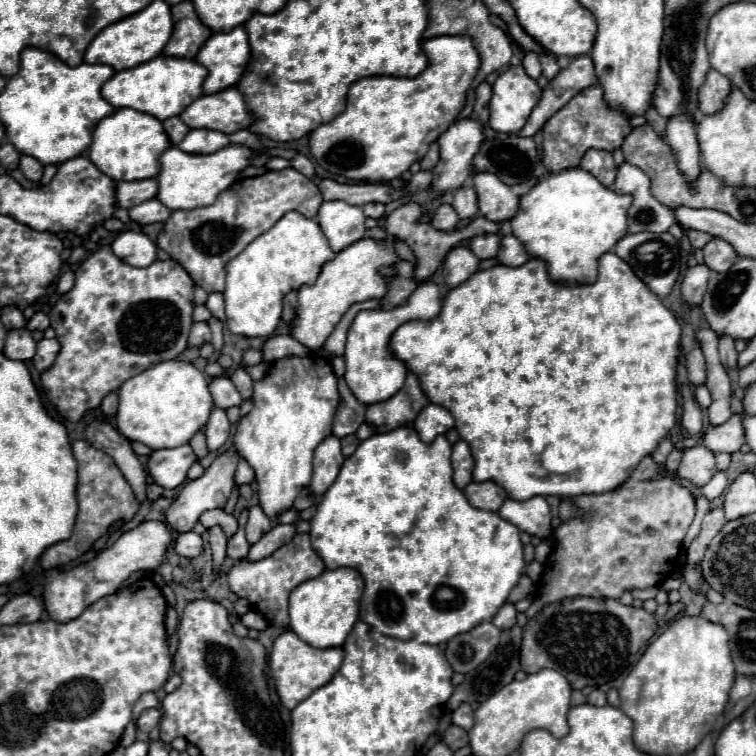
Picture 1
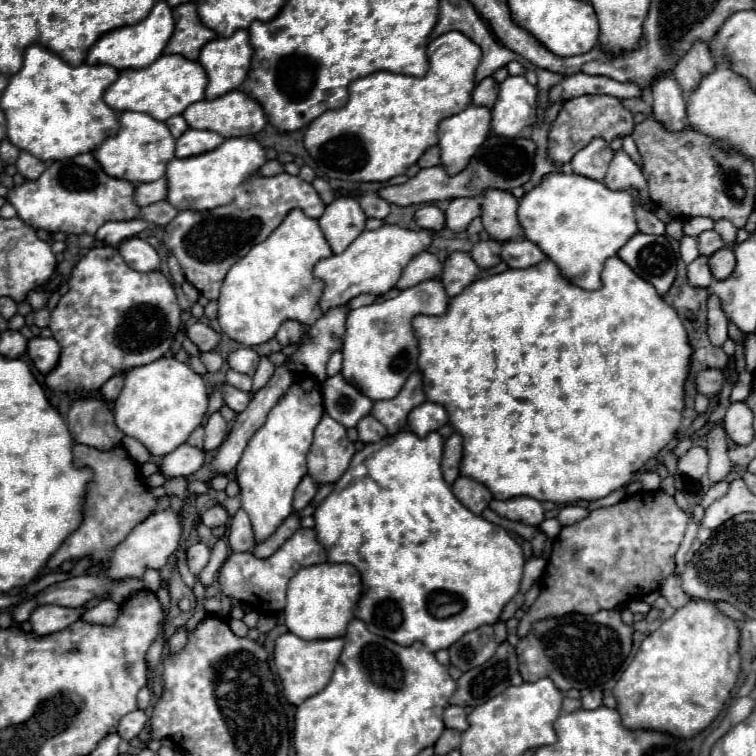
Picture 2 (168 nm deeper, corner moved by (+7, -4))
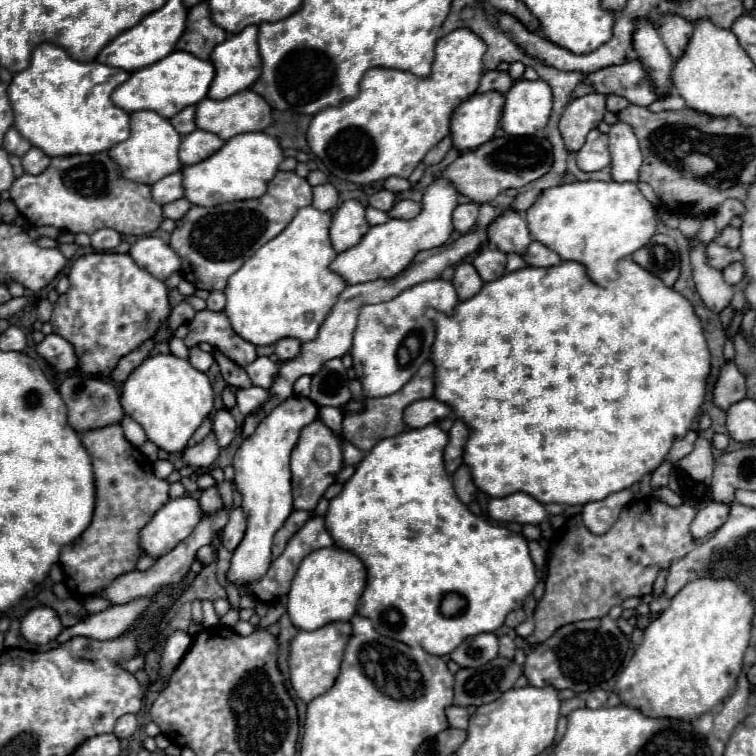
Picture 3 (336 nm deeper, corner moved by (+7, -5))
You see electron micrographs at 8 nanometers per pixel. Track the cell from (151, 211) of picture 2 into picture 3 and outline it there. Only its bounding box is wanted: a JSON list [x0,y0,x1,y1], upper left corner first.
[163,198,191,220]

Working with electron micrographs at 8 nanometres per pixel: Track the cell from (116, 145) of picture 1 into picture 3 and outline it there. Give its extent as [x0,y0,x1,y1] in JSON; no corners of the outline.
[109,110,181,186]

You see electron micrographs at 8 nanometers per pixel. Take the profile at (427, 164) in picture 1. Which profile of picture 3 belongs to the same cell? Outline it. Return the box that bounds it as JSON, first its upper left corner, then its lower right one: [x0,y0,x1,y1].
[423,136,451,166]

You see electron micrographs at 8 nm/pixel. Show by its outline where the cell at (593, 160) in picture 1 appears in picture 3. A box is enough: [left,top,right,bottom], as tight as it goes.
[575,130,611,172]

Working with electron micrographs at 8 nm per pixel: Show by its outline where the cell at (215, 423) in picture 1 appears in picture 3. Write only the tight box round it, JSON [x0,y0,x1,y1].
[213,410,237,448]

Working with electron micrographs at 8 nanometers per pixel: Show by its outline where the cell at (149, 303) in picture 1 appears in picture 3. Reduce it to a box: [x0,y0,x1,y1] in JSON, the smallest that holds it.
[51,254,171,378]

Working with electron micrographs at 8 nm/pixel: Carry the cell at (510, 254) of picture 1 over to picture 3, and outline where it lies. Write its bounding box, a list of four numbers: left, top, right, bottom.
[523,242,561,266]

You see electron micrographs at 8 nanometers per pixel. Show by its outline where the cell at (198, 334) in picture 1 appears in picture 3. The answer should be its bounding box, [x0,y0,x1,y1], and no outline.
[185,312,257,366]

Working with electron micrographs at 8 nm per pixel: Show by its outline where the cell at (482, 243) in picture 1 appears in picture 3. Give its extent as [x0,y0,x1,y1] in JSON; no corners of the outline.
[473,246,507,282]

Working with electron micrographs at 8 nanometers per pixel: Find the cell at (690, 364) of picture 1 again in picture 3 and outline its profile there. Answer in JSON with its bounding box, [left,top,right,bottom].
[713,360,747,410]

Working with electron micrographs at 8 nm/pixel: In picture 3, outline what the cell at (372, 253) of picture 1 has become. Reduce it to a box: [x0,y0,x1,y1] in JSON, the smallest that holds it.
[331,180,457,284]

